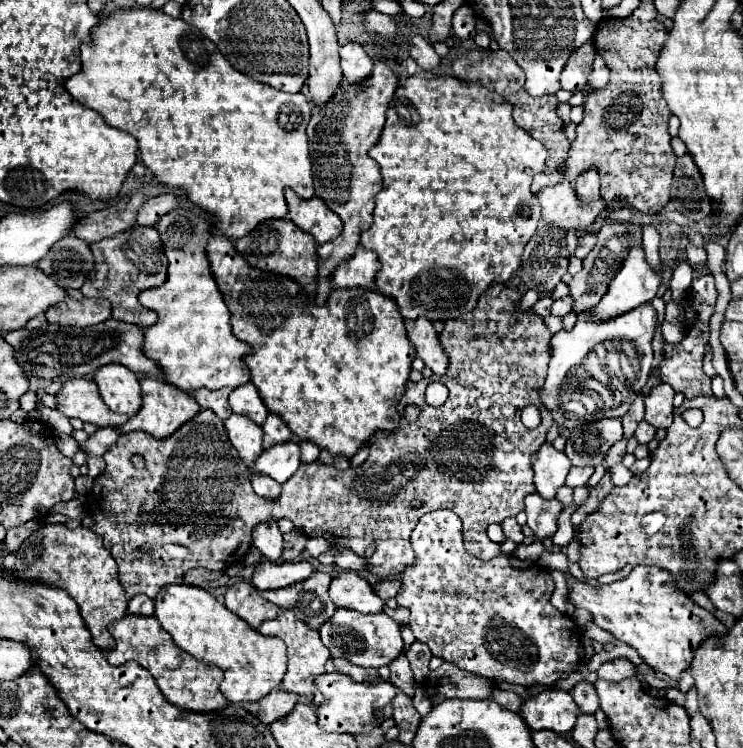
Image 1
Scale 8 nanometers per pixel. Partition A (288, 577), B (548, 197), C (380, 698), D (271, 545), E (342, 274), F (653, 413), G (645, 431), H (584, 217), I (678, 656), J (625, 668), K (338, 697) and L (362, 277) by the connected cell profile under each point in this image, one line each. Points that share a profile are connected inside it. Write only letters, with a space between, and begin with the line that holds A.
A
B H
C K
D
E L
F
G
I
J

